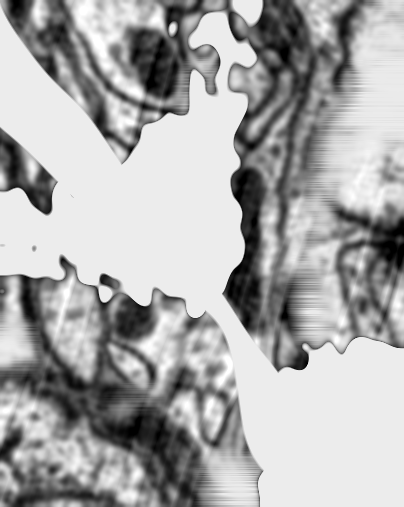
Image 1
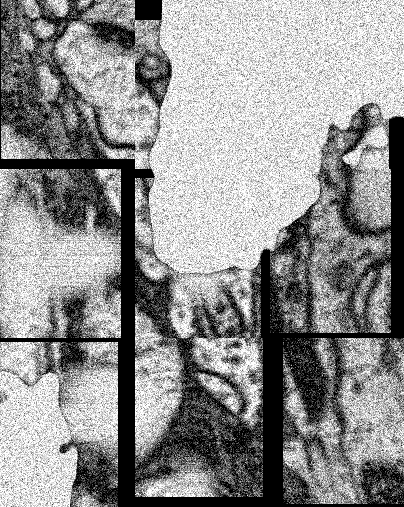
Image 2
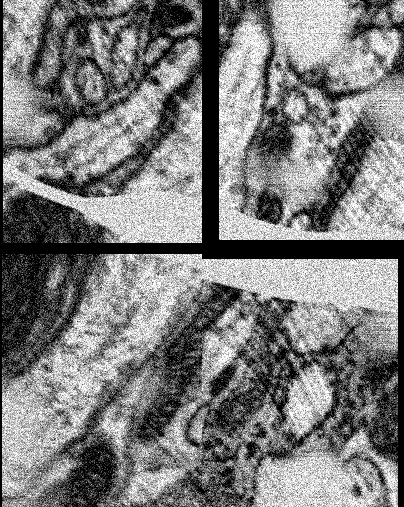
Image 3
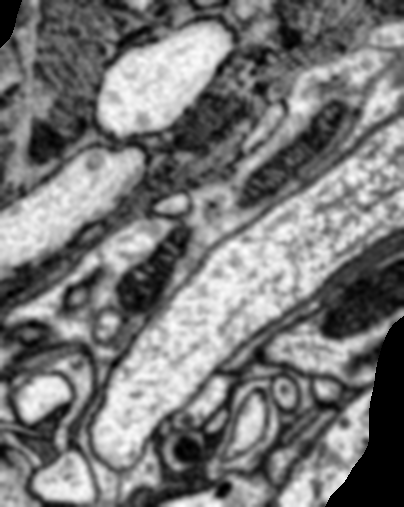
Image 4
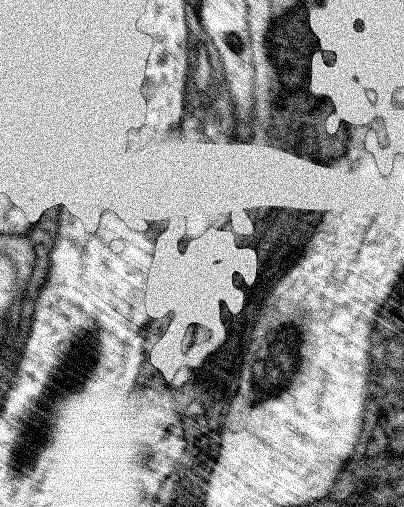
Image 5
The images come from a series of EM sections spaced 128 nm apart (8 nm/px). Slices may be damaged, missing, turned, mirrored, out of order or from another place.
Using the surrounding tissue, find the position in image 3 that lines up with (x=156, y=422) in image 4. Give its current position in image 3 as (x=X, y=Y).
(x=233, y=9)

